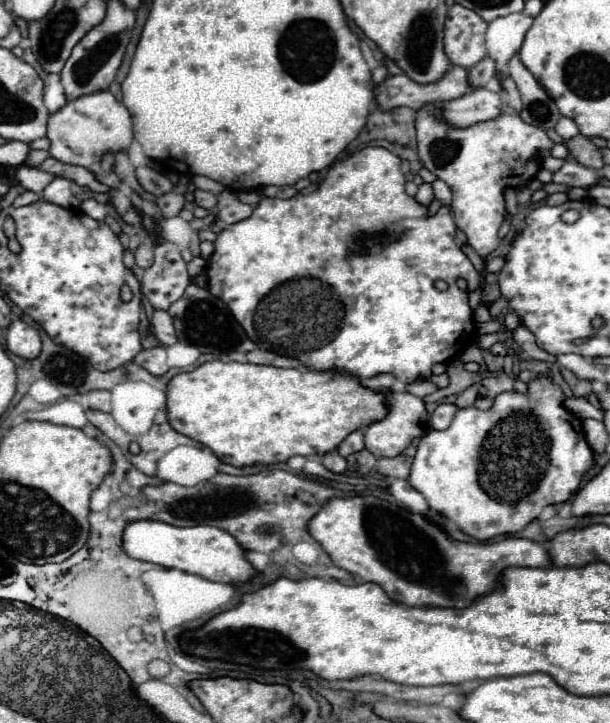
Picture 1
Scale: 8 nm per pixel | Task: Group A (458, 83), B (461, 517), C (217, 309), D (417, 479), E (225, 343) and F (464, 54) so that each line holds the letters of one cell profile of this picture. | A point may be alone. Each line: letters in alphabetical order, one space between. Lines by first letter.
A
B D
C E
F

